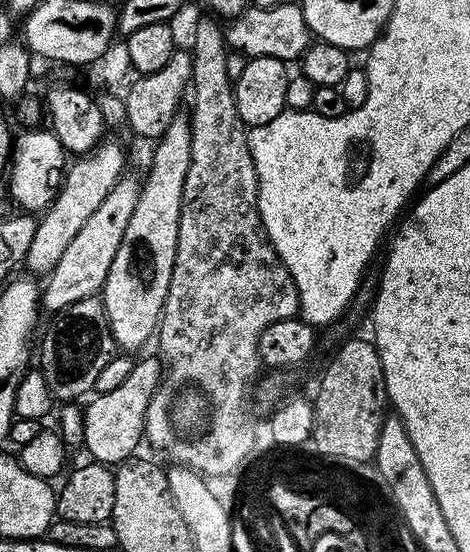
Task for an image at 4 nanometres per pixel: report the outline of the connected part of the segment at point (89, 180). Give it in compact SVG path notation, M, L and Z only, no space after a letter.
M101 140L92 152L77 156L73 160L76 162L67 166L63 174L64 186L61 187L60 194L53 199L52 206L44 214L39 214L30 251L24 256L23 264L28 265L30 272L47 275L54 267L58 267L58 259L62 259L66 247L70 247L74 235L82 231L86 219L90 219L90 215L98 211L102 199L106 199L116 182L125 176L124 149L118 142L108 140Z

